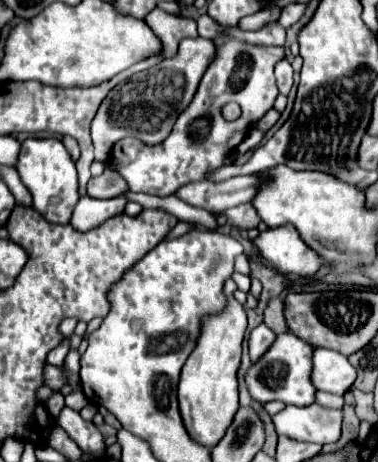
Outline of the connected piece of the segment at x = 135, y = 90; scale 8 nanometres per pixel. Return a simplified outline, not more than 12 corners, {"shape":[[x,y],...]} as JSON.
{"shape":[[212,39],[116,85],[92,121],[96,159],[162,143],[214,61]]}

